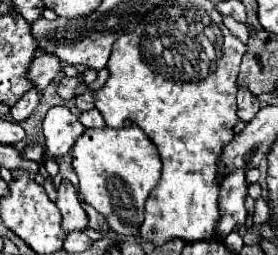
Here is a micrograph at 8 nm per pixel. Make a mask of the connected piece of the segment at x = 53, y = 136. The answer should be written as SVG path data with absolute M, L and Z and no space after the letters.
M54 106L48 110L42 130L46 136L44 158L62 158L66 156L74 142L86 132L78 116L68 106Z

